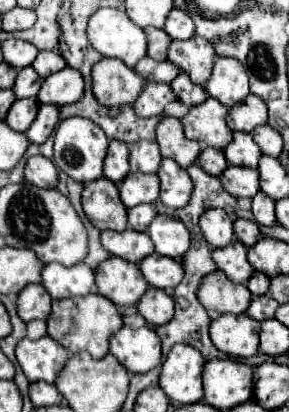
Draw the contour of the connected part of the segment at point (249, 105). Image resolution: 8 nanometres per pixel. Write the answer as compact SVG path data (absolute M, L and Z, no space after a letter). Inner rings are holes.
M249 94L243 102L229 108L227 126L231 130L251 132L255 126L261 124L267 124L267 104L259 96Z

